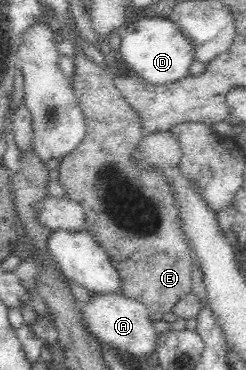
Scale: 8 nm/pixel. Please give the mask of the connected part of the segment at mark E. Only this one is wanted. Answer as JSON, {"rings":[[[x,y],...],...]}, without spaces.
{"rings":[[[79,49],[77,50],[77,59],[73,59],[72,63],[75,65],[74,76],[72,79],[72,87],[74,88],[75,96],[77,97],[79,106],[85,115],[85,122],[87,125],[87,137],[84,139],[82,144],[77,146],[77,149],[67,156],[61,158],[60,166],[58,169],[58,182],[64,189],[64,196],[67,200],[74,200],[83,207],[85,213],[85,230],[94,238],[94,241],[109,255],[111,263],[119,269],[121,277],[124,278],[124,288],[121,294],[127,298],[135,300],[141,300],[143,304],[149,306],[150,318],[153,321],[163,318],[165,313],[173,311],[173,305],[182,297],[185,296],[189,291],[192,291],[193,282],[193,252],[188,248],[186,238],[184,238],[183,231],[180,229],[180,223],[177,221],[176,208],[174,207],[174,200],[172,200],[172,194],[170,188],[168,188],[168,177],[163,173],[162,170],[153,170],[152,168],[139,168],[131,158],[131,153],[135,150],[135,146],[139,144],[142,136],[145,132],[142,131],[142,126],[136,118],[136,114],[132,112],[130,106],[124,102],[123,97],[120,96],[120,92],[114,85],[114,76],[106,64],[98,66],[93,63],[90,59],[87,59]]]}

